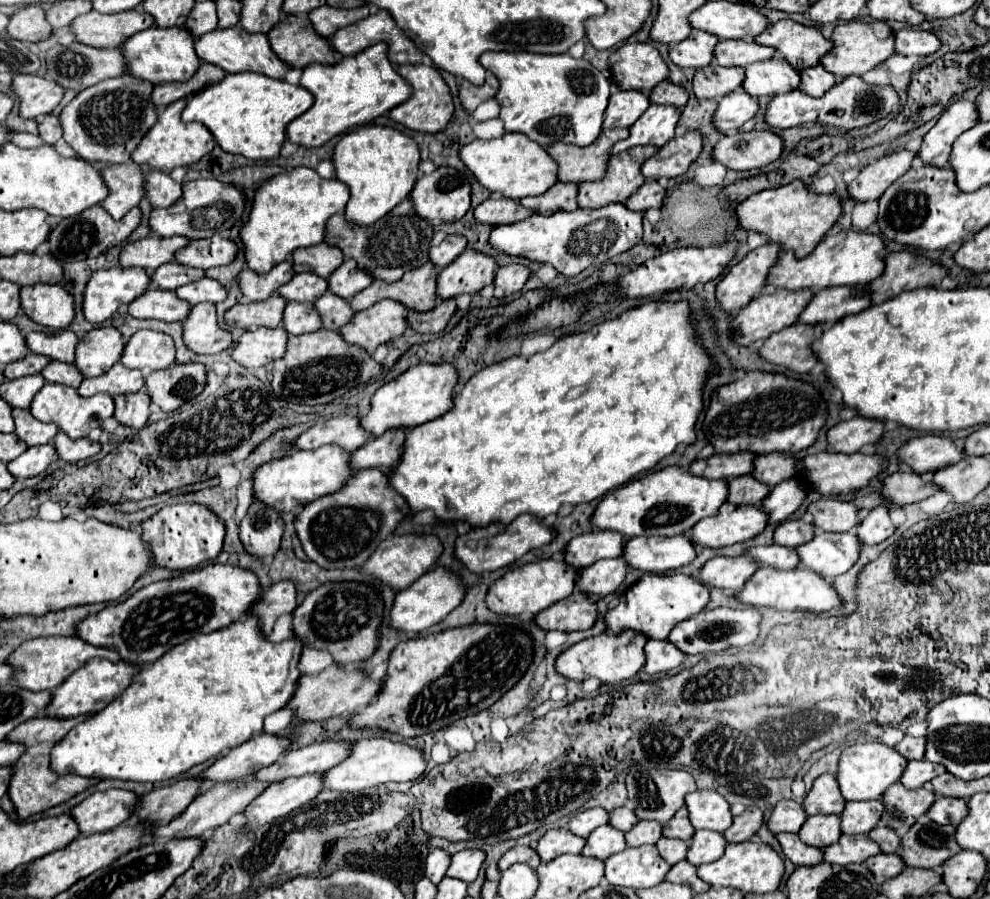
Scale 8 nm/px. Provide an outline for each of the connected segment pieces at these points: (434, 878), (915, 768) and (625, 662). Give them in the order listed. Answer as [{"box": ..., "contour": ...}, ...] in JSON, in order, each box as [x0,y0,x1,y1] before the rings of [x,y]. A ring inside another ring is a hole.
[{"box":[423,849,451,883],"contour":[[[431,849],[427,859],[425,859],[425,869],[423,869],[423,875],[431,881],[431,883],[439,883],[443,877],[445,877],[445,871],[451,863],[451,855],[443,849]]]},{"box":[899,761,943,789],"contour":[[[909,761],[907,769],[903,771],[903,777],[899,777],[901,785],[907,789],[919,789],[923,787],[927,781],[931,781],[933,777],[941,775],[943,767],[929,763],[929,761]]]},{"box":[557,629,647,683],"contour":[[[625,629],[621,635],[613,635],[607,631],[601,635],[583,639],[573,647],[569,647],[567,651],[563,651],[557,659],[557,671],[567,679],[575,679],[575,681],[597,677],[603,683],[621,683],[625,679],[631,679],[645,665],[645,653],[643,653],[645,643],[647,643],[647,637],[643,637],[633,629],[631,631]]]}]

